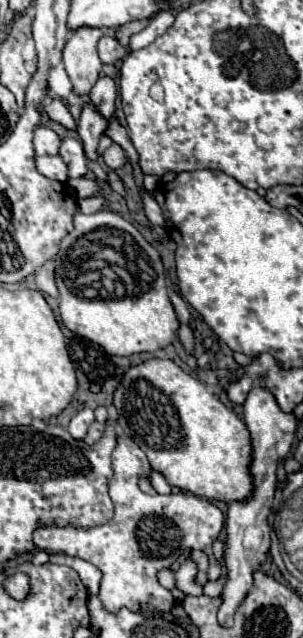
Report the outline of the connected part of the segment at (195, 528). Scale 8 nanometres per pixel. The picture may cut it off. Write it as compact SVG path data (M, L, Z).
M121 436L117 440L117 448L113 450L113 472L115 472L115 476L109 482L109 496L115 504L115 514L107 524L97 526L97 528L89 528L89 530L57 528L57 526L37 528L33 534L33 542L41 550L63 552L67 556L83 558L83 560L95 564L103 572L99 600L103 602L103 608L107 612L115 614L119 608L125 606L125 608L129 608L133 612L141 612L141 614L167 614L167 612L171 612L175 598L169 590L165 590L157 582L157 572L163 566L171 566L183 554L183 550L197 548L197 550L203 550L209 558L208 581L215 581L220 578L222 575L221 564L215 560L215 556L211 552L211 544L219 538L219 534L223 530L223 514L209 500L187 494L187 492L177 492L177 494L167 494L167 496L141 492L137 486L137 480L139 480L139 474L149 474L149 460L147 460L145 452L131 438Z

